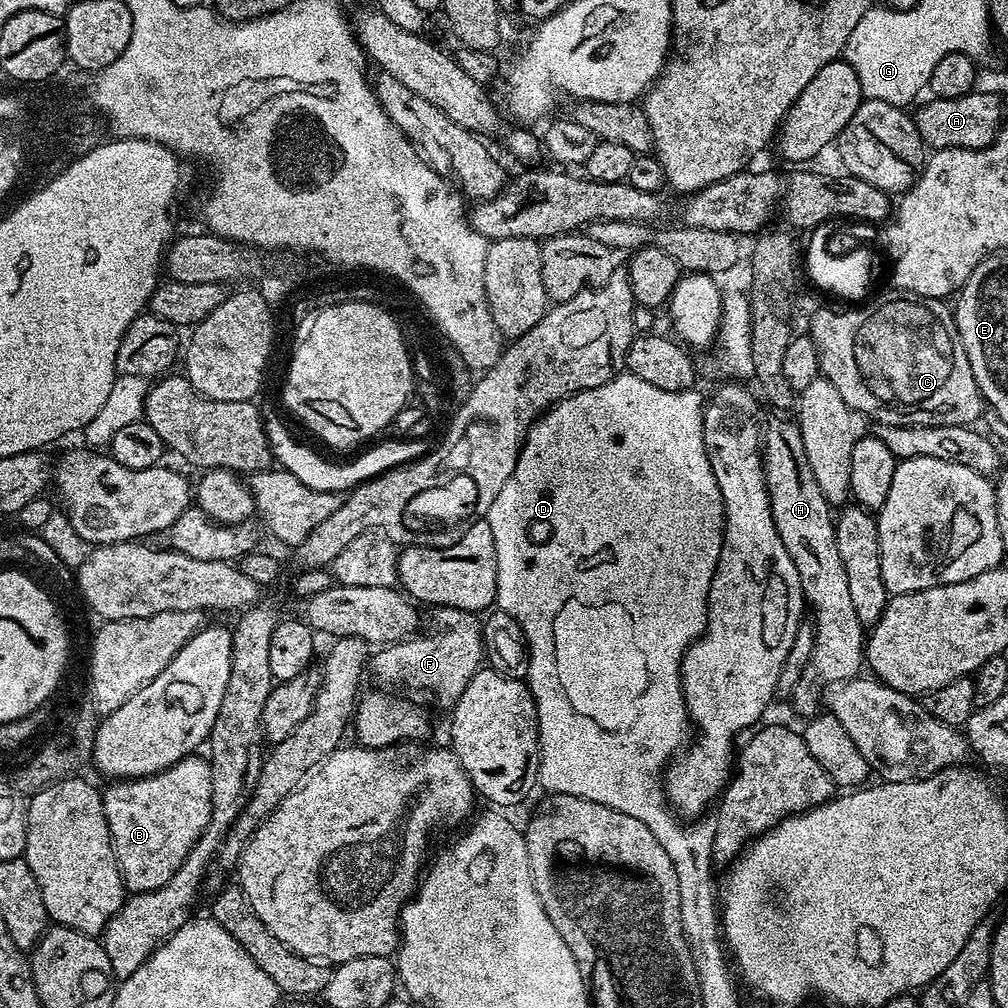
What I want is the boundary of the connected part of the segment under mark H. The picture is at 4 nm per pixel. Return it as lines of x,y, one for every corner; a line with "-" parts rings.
772,420
763,425
762,455
774,526
778,530
778,538
782,538
782,546
786,546
786,554
790,554
790,562
794,562
794,570
798,570
798,582
802,586
804,603
810,609
810,619
816,634
810,662
806,662
806,670
802,670
802,678
798,678
798,686
794,686
790,697
790,703
804,718
811,718
821,711
822,697
827,689
834,684
841,684
843,680
855,680
861,675
860,666
862,668
865,663
866,628
858,622
854,602
850,599
846,566
842,566
842,558
838,554
833,509
826,502
822,490
818,490
814,470
810,470
810,462
806,462
806,446
802,446
800,425
788,420

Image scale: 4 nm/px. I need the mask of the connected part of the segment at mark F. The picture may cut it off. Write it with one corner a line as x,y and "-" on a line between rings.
436,608
433,613
433,632
425,636
410,636
396,644
381,647
377,651
380,653
376,652
371,657
370,674
372,670
372,676
380,686
403,690
405,693
421,692
424,696
436,696
437,702
444,710
448,710
458,702
458,698
462,698
462,690
466,690
470,678
474,678
474,674
482,667
485,659
482,624
473,613
466,610

